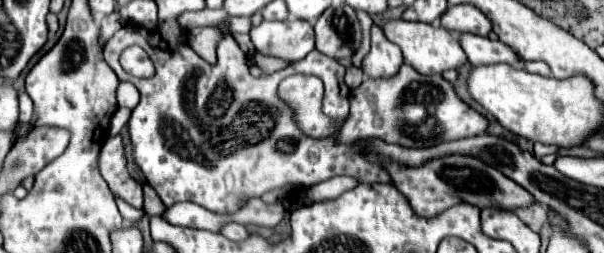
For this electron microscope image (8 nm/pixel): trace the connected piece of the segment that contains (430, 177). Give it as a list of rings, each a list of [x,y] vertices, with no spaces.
[[[441,157],[439,161],[429,161],[429,165],[423,165],[419,169],[395,169],[395,165],[391,165],[391,177],[395,181],[395,187],[407,197],[413,211],[419,217],[427,219],[459,203],[469,203],[479,209],[501,207],[509,211],[515,211],[521,205],[535,203],[535,197],[527,193],[521,185],[515,185],[515,181],[511,181],[509,177],[497,173],[495,167],[489,167],[473,157]]]

